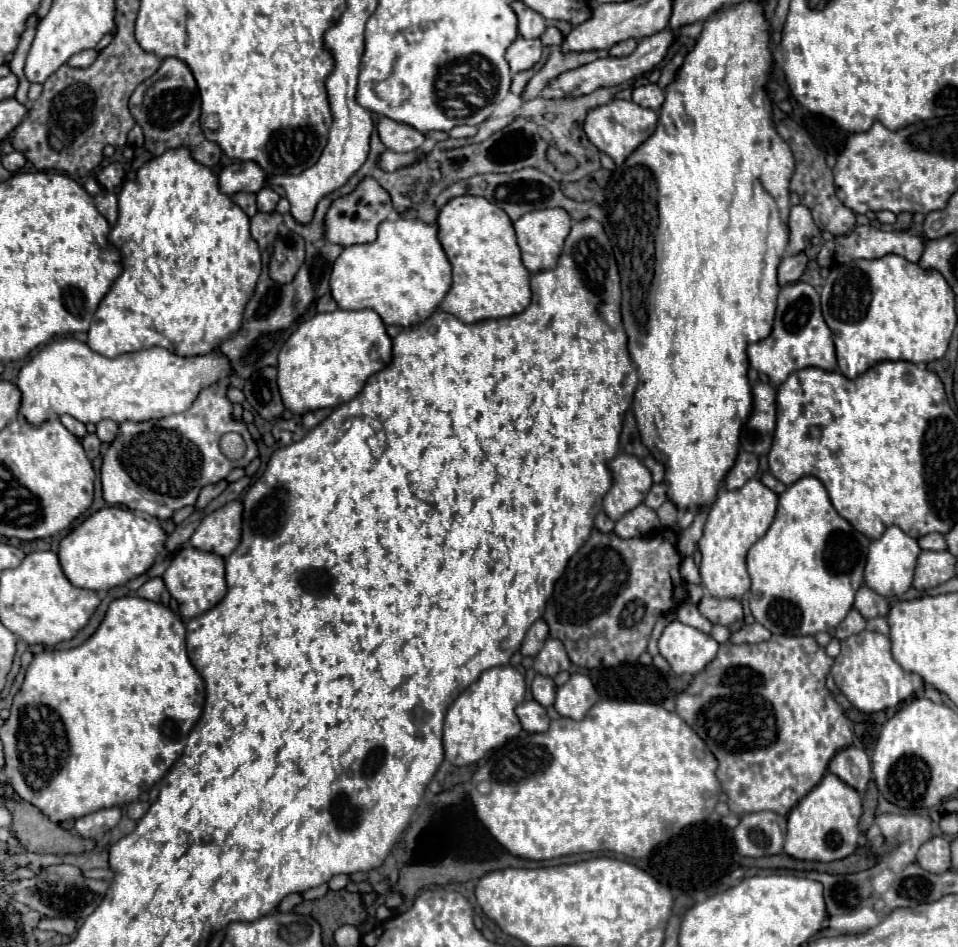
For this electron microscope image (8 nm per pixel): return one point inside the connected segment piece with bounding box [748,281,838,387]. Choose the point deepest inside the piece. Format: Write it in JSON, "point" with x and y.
{"point":[800,338]}

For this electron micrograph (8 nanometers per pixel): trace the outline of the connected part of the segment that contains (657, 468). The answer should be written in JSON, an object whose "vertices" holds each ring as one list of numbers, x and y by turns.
{"vertices":[[648,455,648,457,644,459,644,465,650,469,652,479,654,479,656,483,662,483,662,481,664,481,664,465,662,465,662,463,658,463,652,455]]}

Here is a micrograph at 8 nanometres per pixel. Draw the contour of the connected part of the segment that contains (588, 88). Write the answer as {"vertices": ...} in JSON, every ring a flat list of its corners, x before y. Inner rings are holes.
{"vertices":[[664,29,656,35,650,35,650,37,644,37,638,41,638,47,632,55,628,57,622,57,622,59,614,59,614,57,606,57,606,59,598,59,598,61,592,61,588,65,582,65,578,69,572,69,568,73,562,73,560,77,556,77,550,87,558,87,566,93,572,93,574,97,580,97,580,95,588,95,600,87,612,87,612,85,620,85,632,77,638,77,642,73,648,73,652,71,668,53,668,49,672,47,672,43,676,41,676,35,672,29]]}

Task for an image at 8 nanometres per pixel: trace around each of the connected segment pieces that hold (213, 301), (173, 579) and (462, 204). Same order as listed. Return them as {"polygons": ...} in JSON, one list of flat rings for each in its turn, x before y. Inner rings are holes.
{"polygons":[[[168,149,168,153,162,153,160,157,152,157,150,161,146,161,138,173,136,179,126,183,118,195,118,221,110,231,110,243,116,245,122,251,122,263,124,263,124,271,122,275,114,281,114,285,110,287,108,295,102,299,98,311,94,313,90,331,88,331,88,345,104,355,104,357,116,357,122,353,132,353,132,351,142,351,142,349,150,349,150,347,164,347,180,357,192,357,192,355,204,355,208,351,212,351,214,347,218,347,224,339,228,339,234,331,240,329,242,325,242,313,244,307,256,287,262,263,260,263,260,249,256,245,256,241,250,235,250,219,248,215,232,201,230,195,222,193,218,187,218,175,194,161,190,149]],[[186,545,184,549,180,549,176,553,170,567,162,575,162,579,164,579,170,595,178,601,180,613,182,613,184,619,192,619,192,617,212,609,226,595,224,559,220,555,216,555,216,553,206,553,206,551,200,551,200,549,192,547,192,545]],[[462,195,446,203,438,217,438,239,452,263,454,285,440,309,464,323,512,317,530,305,530,271,522,263,510,217,484,197]]]}

